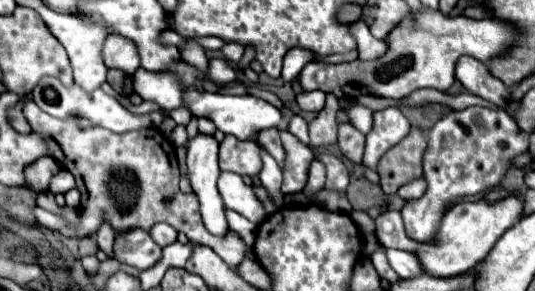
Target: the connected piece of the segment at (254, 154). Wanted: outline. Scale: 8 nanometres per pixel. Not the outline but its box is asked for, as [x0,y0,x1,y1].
[220,137,260,175]

